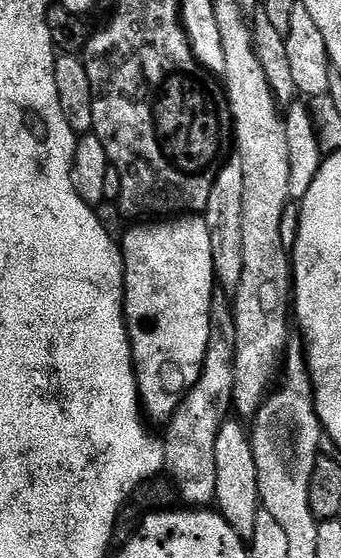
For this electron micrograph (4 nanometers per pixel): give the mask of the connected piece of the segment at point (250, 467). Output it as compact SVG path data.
M227 420L223 422L220 428L220 436L216 438L216 509L219 514L224 516L224 520L228 520L228 524L232 524L232 528L244 540L250 540L256 529L256 518L260 509L262 497L260 496L260 488L258 487L258 469L256 468L256 456L254 449L250 443L250 435L247 427L242 427L241 421Z

